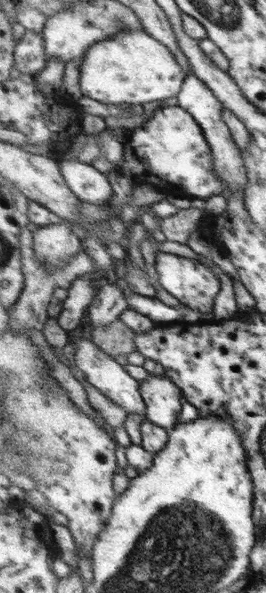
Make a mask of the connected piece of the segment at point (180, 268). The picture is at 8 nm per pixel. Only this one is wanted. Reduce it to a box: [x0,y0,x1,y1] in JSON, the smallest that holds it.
[156,252,222,312]

